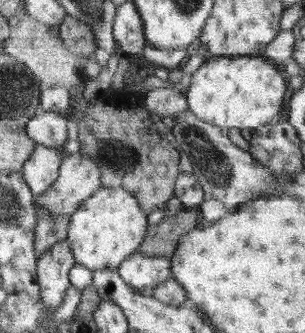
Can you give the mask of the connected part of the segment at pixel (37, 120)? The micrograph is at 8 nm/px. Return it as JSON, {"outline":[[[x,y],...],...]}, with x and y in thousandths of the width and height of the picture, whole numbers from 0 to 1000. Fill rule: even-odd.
{"outline":[[[128,333],[92,366],[85,393],[121,435],[203,450],[220,426],[220,360],[230,339]]]}

